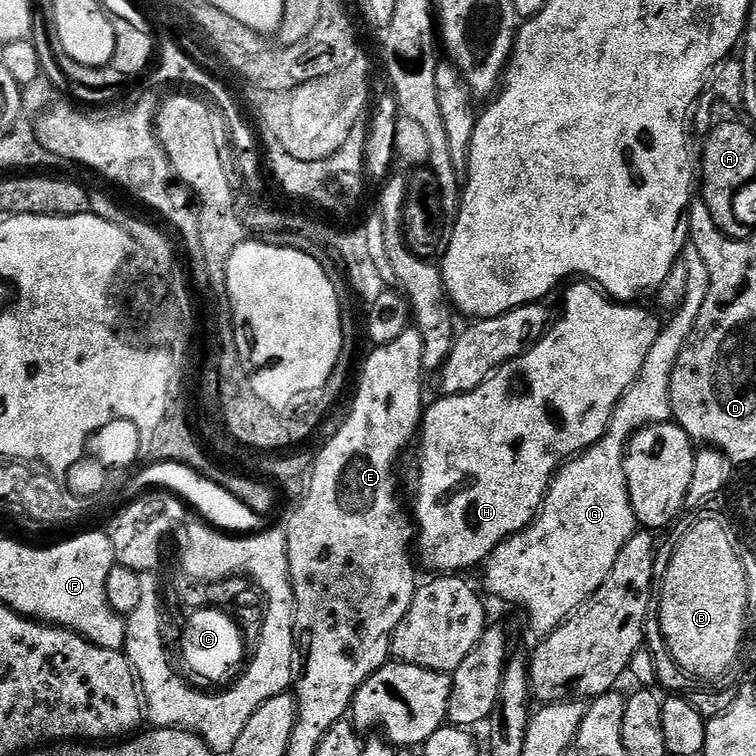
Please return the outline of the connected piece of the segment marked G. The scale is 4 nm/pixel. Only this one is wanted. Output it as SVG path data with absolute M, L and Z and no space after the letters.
M685 243L682 258L687 267L685 300L661 327L646 362L636 381L626 390L608 423L606 434L594 446L572 457L555 476L544 496L544 505L536 513L532 525L503 540L482 565L483 591L501 596L508 604L517 604L528 615L528 628L537 641L544 640L591 598L606 581L618 554L638 531L634 506L626 482L624 456L635 432L652 424L672 420L670 376L674 362L698 322L706 290L710 290L710 274L702 262L701 245Z

